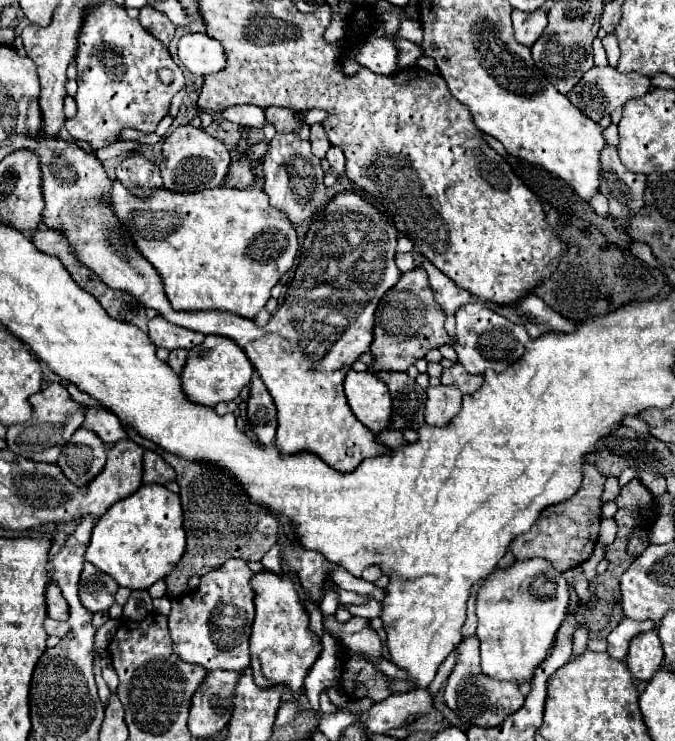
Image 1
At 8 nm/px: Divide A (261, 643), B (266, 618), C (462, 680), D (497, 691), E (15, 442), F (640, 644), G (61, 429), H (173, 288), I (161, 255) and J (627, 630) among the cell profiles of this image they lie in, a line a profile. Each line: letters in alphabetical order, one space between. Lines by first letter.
A B
C D
E G
F
H I
J

